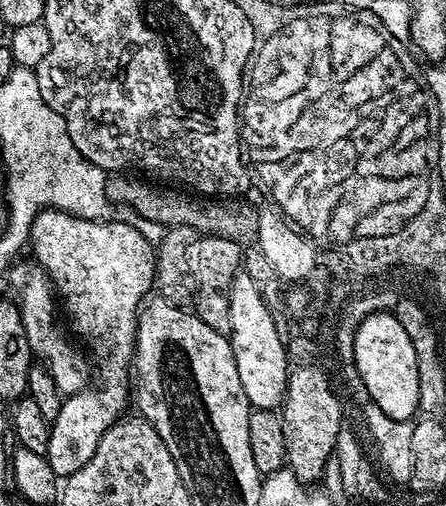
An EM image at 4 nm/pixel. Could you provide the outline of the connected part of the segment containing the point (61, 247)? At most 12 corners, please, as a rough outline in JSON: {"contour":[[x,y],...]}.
{"contour":[[47,208],[30,227],[98,389],[63,399],[45,458],[76,474],[132,396],[155,245]]}

